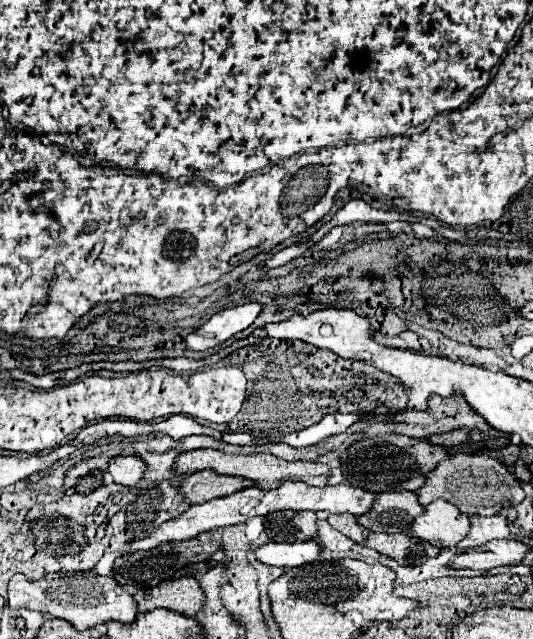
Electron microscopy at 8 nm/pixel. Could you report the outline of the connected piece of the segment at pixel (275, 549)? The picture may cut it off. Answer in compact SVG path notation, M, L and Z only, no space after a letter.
M316 540L310 542L268 542L266 546L260 546L254 556L270 566L304 566L310 562L320 560L322 546Z

